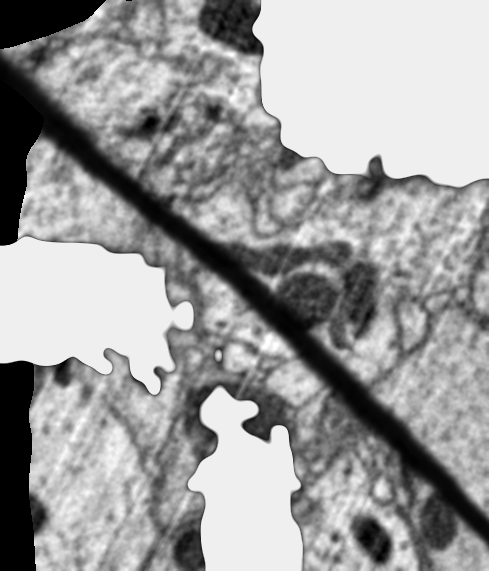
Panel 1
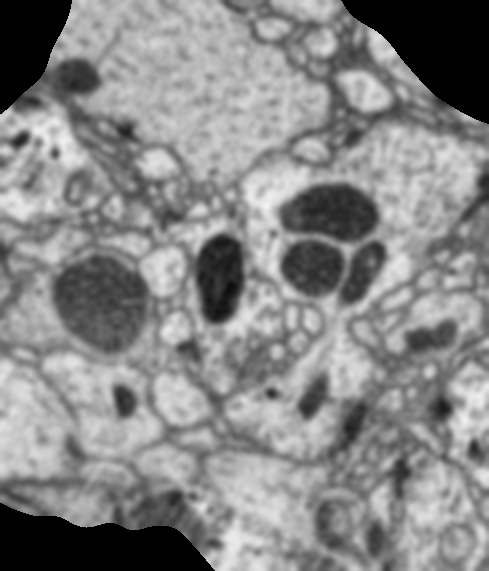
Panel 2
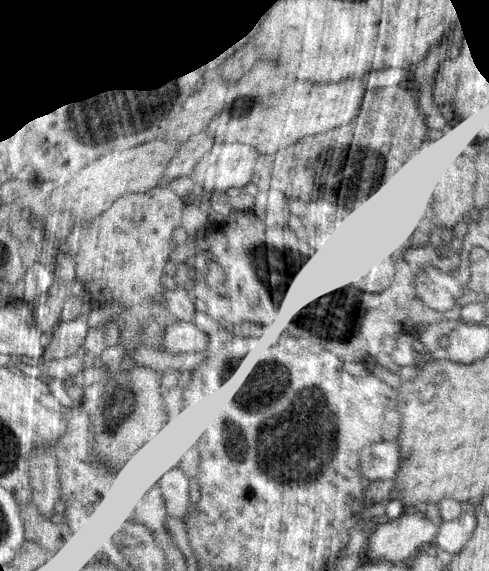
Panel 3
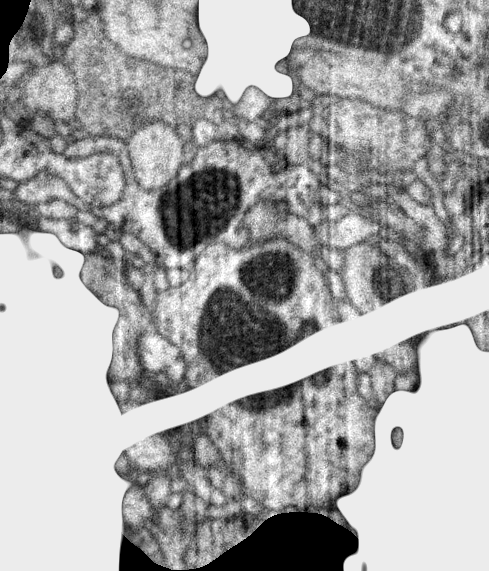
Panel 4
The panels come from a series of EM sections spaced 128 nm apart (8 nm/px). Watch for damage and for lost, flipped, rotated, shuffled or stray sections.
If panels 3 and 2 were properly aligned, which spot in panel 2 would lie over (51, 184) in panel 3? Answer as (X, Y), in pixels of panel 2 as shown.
(281, 534)

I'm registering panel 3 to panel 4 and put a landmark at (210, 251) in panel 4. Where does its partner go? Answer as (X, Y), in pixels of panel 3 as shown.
(316, 345)

